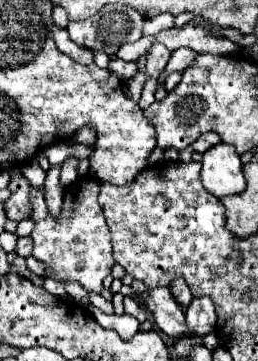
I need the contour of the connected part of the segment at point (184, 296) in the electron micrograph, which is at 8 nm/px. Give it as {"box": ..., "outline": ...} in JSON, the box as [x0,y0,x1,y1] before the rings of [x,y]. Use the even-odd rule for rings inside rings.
{"box":[169,277,193,307],"outline":[[[183,277],[173,279],[171,285],[169,285],[169,291],[171,291],[171,295],[177,299],[177,303],[181,303],[183,307],[187,307],[189,301],[193,299],[193,295],[191,295],[191,291],[189,291],[189,287],[187,287],[187,283],[185,283]]]}

